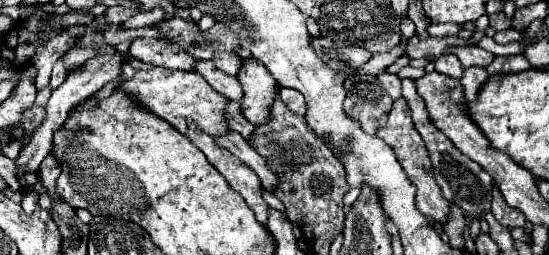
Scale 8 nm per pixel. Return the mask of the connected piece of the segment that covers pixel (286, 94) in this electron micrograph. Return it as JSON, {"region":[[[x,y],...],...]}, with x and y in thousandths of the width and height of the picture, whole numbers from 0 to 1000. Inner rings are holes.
{"region":[[[510,349],[510,380],[521,404],[521,420],[543,451],[557,443],[557,404],[554,404],[554,373],[536,357],[536,349]]]}

